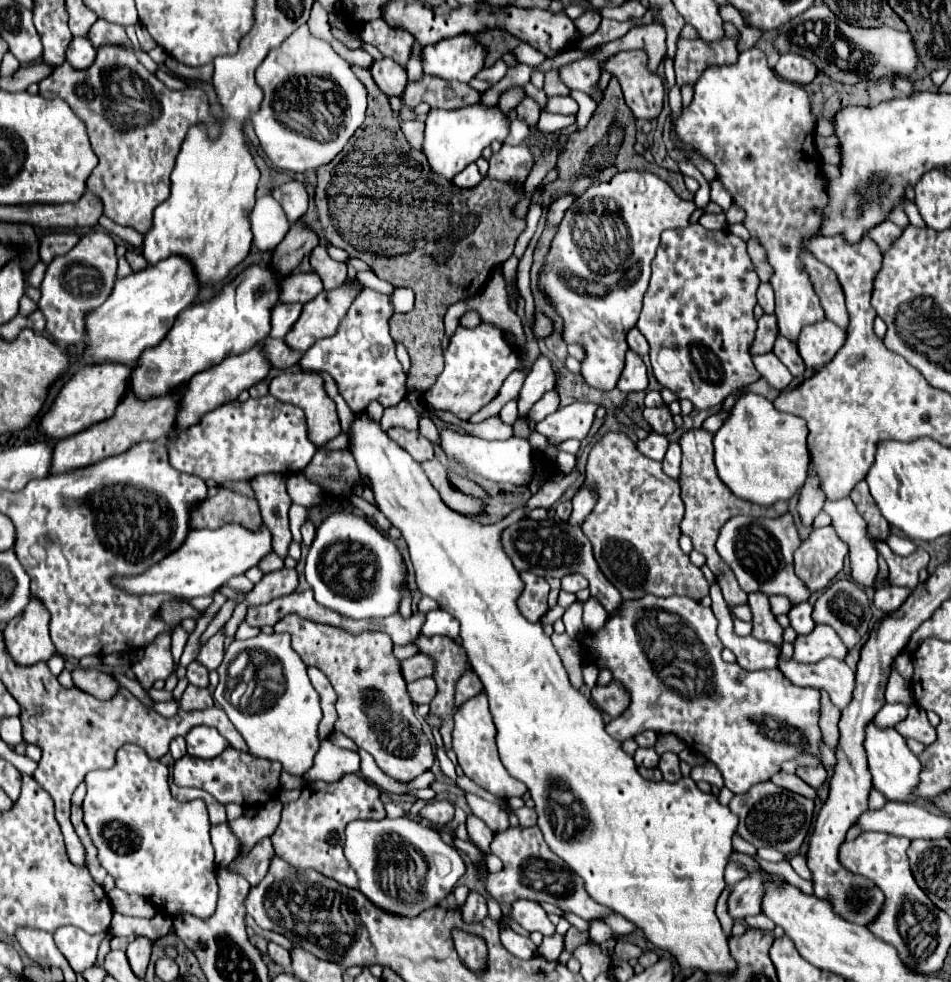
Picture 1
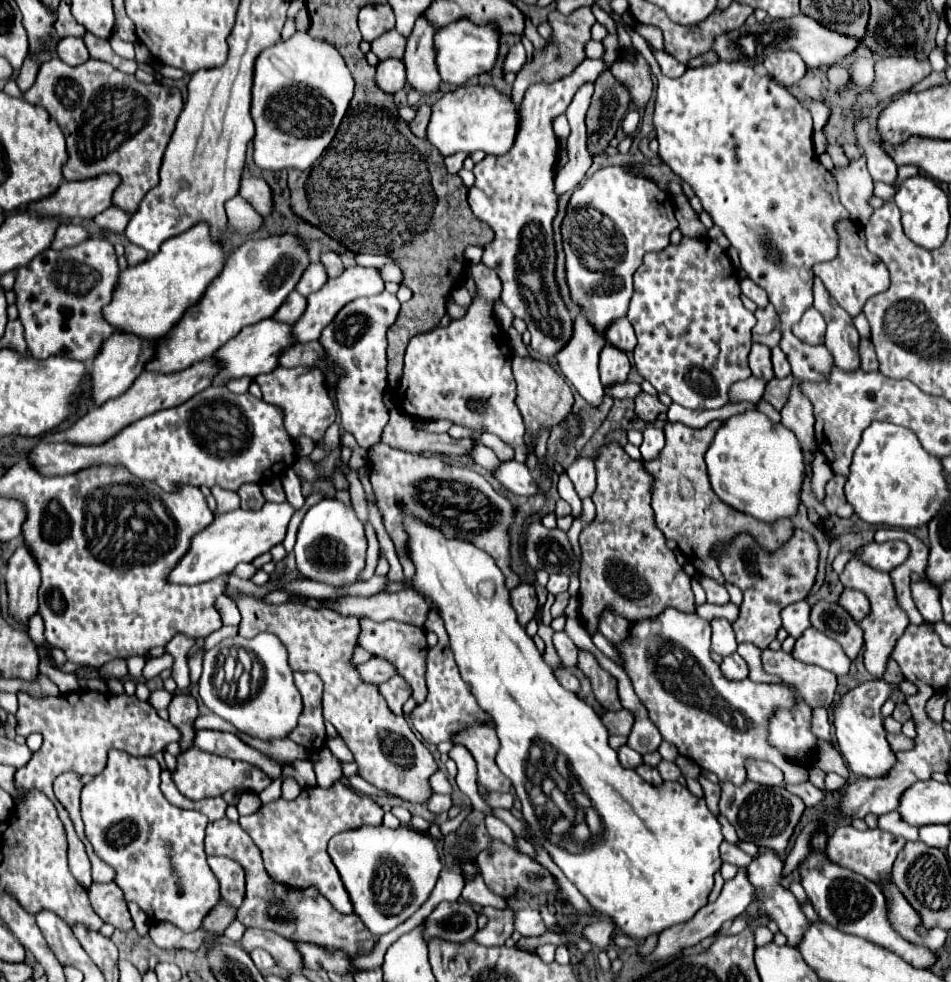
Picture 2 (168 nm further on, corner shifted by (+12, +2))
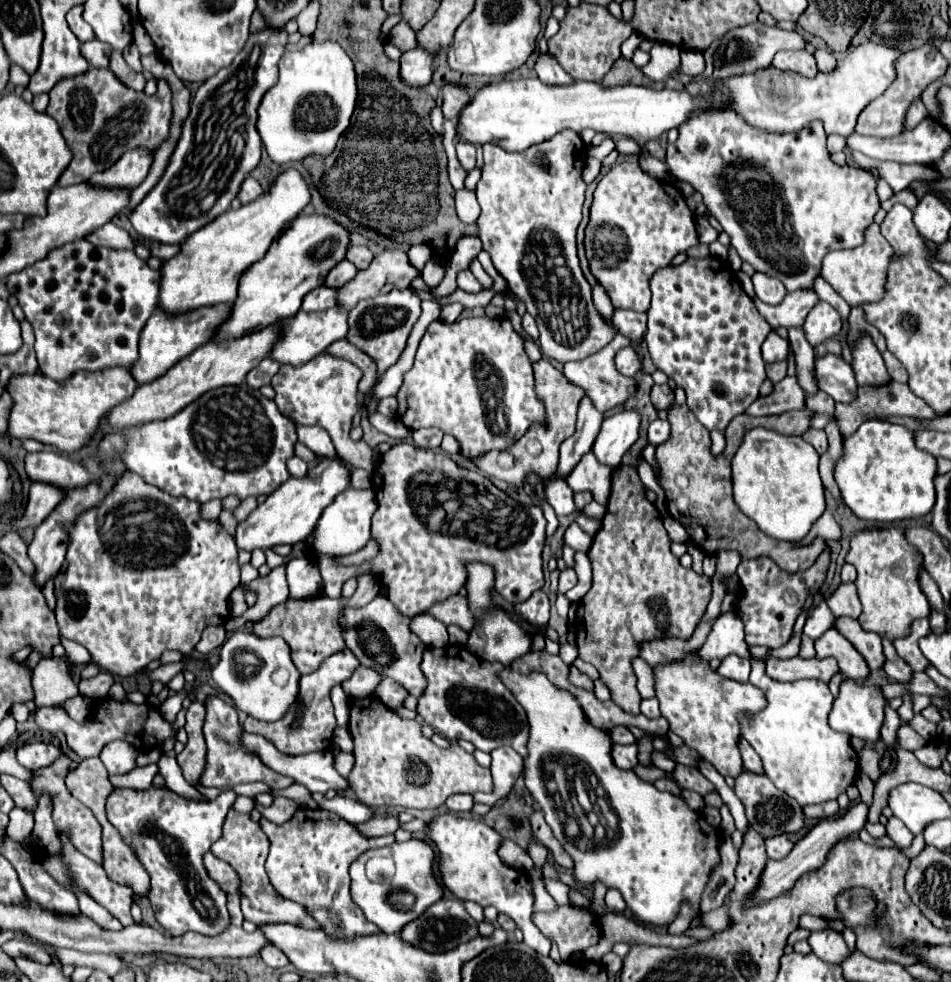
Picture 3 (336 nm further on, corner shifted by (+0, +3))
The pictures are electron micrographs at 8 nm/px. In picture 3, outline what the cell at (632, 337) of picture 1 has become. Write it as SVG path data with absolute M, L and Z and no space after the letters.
M615 310L613 312L613 326L619 334L631 340L631 344L637 344L643 340L647 330L647 316L633 312L633 310Z

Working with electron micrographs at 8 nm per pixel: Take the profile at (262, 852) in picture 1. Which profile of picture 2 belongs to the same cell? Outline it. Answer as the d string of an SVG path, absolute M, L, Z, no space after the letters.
M209 855L207 863L221 883L221 899L233 909L237 909L245 895L245 871L239 867L237 861L227 857Z

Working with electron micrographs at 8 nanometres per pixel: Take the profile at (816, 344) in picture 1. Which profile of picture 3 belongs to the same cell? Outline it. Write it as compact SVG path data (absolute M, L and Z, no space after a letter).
M819 300L815 304L815 308L809 312L809 316L803 324L803 332L807 336L807 342L815 348L815 346L823 344L825 340L837 336L841 332L841 326L843 324L841 324L839 312L831 304Z

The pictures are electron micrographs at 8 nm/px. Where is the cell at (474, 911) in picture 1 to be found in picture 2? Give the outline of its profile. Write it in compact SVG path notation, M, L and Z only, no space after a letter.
M443 901L423 921L423 941L443 939L451 943L467 941L477 931L477 913L467 901Z

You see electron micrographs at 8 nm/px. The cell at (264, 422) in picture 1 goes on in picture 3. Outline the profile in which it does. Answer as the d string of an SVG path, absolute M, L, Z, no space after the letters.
M247 384L237 386L221 386L203 394L199 400L185 406L173 418L147 422L123 428L113 434L105 434L93 454L97 466L119 458L127 470L139 474L145 482L159 486L161 490L169 492L171 496L185 496L197 502L209 502L213 498L225 498L235 494L239 498L247 496L261 496L271 494L279 488L287 478L285 462L293 456L293 448L297 444L297 432L291 420L287 420L277 404L265 398L259 390L249 388Z

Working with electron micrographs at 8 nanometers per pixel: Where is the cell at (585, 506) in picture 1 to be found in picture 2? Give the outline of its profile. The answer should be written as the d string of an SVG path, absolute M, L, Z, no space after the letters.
M579 457L571 467L567 467L567 475L575 485L575 491L581 499L593 495L595 491L595 463L593 457Z

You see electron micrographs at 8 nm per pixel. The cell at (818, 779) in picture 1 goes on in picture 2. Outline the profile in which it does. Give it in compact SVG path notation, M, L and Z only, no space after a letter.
M805 781L805 783L801 783L801 785L787 785L787 789L789 789L793 795L801 797L807 807L815 807L815 805L819 805L819 803L825 799L825 793L819 791L817 787L813 787L811 781Z

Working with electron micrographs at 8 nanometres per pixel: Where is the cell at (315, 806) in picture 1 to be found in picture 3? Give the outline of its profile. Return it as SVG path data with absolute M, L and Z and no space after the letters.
M299 808L285 824L259 820L261 830L271 842L265 870L273 888L299 904L303 904L329 936L375 934L379 928L371 924L349 896L349 864L367 848L381 848L395 842L393 834L379 838L363 836L351 822L325 808Z

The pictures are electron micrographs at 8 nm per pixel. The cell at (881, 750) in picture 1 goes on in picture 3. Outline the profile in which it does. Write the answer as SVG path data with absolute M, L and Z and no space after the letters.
M845 680L839 688L839 698L833 702L833 710L829 714L829 724L837 732L847 732L849 736L859 736L869 746L875 746L881 740L881 726L885 722L885 696L879 686L873 684L855 684L853 680Z

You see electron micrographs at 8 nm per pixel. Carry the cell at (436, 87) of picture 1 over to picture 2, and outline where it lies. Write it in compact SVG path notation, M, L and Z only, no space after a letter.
M421 15L415 21L411 35L407 37L403 59L407 67L407 83L423 93L437 91L441 83L435 65L435 33L437 27L425 15Z

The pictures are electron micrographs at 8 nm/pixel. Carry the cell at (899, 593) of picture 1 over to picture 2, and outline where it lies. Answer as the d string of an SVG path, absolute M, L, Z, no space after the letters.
M843 589L843 593L837 599L837 605L841 605L857 623L869 613L867 597L855 589Z

